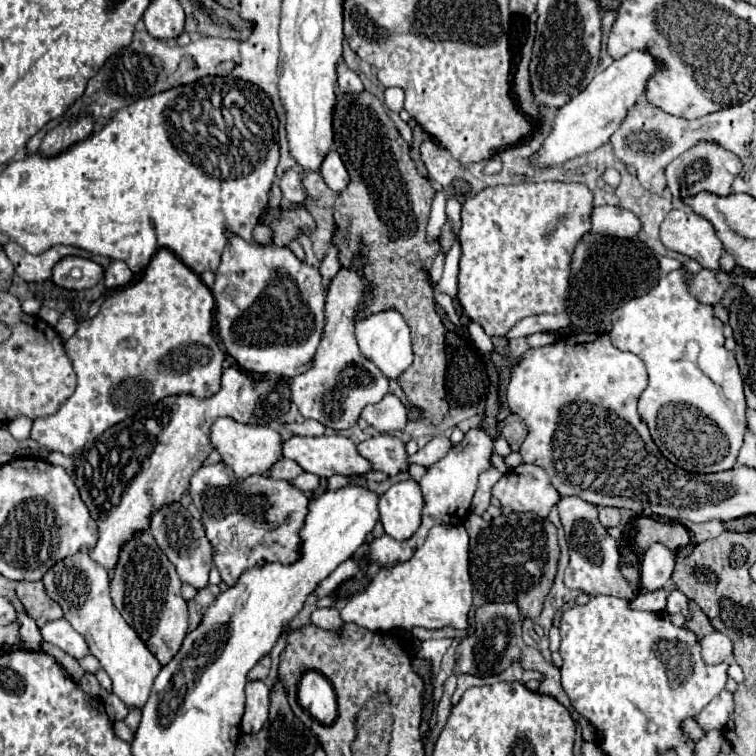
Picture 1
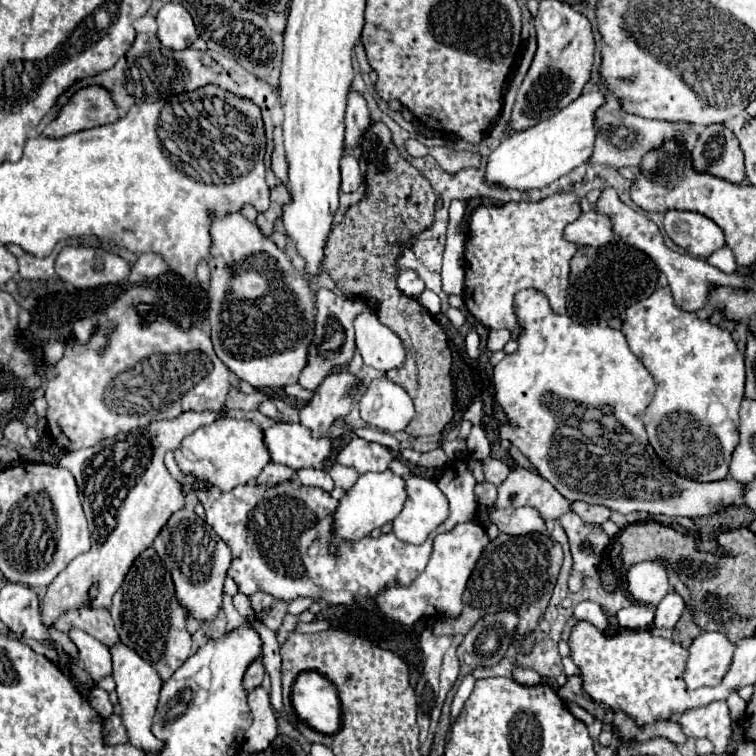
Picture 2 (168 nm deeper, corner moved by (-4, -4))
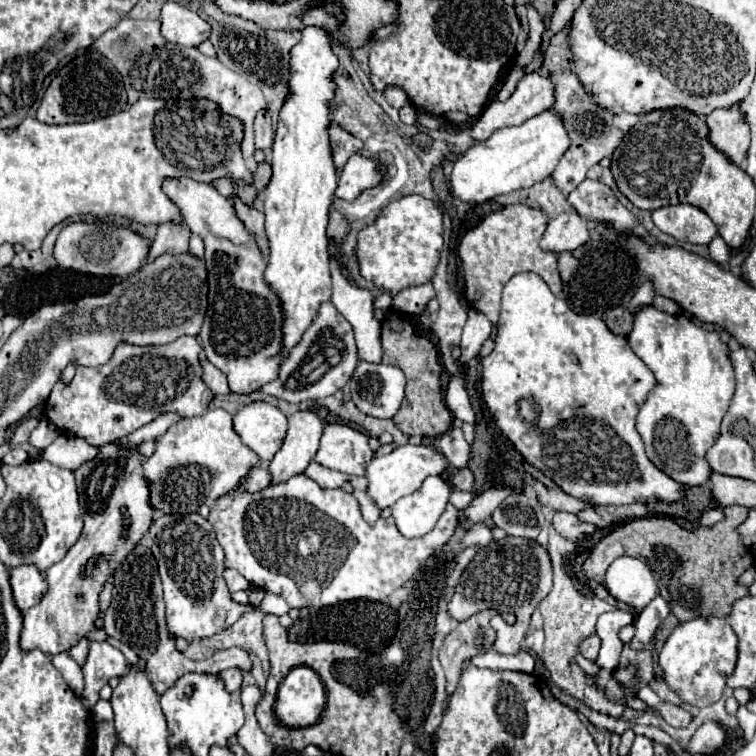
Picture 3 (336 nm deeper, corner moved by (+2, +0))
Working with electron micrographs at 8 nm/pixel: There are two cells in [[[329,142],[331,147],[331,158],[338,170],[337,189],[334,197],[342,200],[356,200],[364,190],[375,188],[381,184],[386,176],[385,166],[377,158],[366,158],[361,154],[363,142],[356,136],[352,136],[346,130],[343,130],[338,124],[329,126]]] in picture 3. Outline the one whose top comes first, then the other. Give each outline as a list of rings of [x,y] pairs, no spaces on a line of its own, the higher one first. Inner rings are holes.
[[[338,124],[329,126],[329,142],[331,147],[331,158],[337,168],[338,173],[345,167],[349,158],[363,148],[363,142],[356,136],[352,136],[346,130],[343,130]]]
[[[356,152],[338,173],[334,197],[342,200],[356,200],[364,190],[375,188],[386,176],[385,166],[377,158],[366,158]]]

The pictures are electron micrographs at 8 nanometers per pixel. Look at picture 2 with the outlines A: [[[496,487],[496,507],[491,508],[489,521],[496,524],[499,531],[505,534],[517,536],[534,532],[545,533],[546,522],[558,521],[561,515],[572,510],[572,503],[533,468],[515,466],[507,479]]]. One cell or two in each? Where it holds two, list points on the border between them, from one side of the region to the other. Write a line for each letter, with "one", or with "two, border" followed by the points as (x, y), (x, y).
A: two, border (495, 508), (527, 505), (532, 507), (545, 522)

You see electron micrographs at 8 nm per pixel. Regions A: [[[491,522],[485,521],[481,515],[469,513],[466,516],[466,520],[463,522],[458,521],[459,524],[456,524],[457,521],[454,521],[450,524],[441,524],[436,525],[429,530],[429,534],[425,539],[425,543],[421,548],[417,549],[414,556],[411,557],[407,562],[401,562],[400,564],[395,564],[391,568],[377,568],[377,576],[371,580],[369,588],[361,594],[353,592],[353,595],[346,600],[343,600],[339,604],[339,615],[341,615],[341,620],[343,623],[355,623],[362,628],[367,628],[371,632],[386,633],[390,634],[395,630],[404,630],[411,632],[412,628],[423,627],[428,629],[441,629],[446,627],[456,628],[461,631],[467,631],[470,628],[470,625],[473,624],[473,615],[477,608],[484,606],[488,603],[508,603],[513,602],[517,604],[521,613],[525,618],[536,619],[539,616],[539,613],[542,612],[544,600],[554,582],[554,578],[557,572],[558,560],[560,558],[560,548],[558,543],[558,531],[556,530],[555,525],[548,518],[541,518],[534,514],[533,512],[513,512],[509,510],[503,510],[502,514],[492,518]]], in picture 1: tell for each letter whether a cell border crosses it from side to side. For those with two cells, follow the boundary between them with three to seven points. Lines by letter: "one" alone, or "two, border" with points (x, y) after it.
A: two, border (463, 522), (469, 536), (468, 573), (472, 595), (467, 617), (469, 625)

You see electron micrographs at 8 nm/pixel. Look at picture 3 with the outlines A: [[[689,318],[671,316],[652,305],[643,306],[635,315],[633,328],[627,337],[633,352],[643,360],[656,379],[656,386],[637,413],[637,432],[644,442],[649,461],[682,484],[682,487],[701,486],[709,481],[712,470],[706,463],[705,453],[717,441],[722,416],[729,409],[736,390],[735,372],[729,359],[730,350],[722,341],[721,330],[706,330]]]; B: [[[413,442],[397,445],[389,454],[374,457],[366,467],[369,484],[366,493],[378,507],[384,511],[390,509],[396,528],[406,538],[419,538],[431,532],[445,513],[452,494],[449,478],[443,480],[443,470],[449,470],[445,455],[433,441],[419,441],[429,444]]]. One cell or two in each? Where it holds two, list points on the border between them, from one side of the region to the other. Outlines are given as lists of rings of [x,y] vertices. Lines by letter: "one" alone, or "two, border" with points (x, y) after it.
A: one
B: two, border (442, 475), (430, 475), (418, 488), (411, 493), (402, 495), (389, 508)

